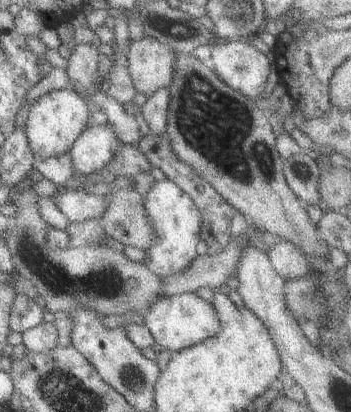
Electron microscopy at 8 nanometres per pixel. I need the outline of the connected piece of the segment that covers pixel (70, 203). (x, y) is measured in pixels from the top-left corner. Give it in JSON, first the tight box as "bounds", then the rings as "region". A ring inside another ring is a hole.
{"bounds":[51,189,105,223],"region":[[[82,189],[56,191],[51,199],[68,223],[99,220],[105,211],[104,196],[91,195]]]}

